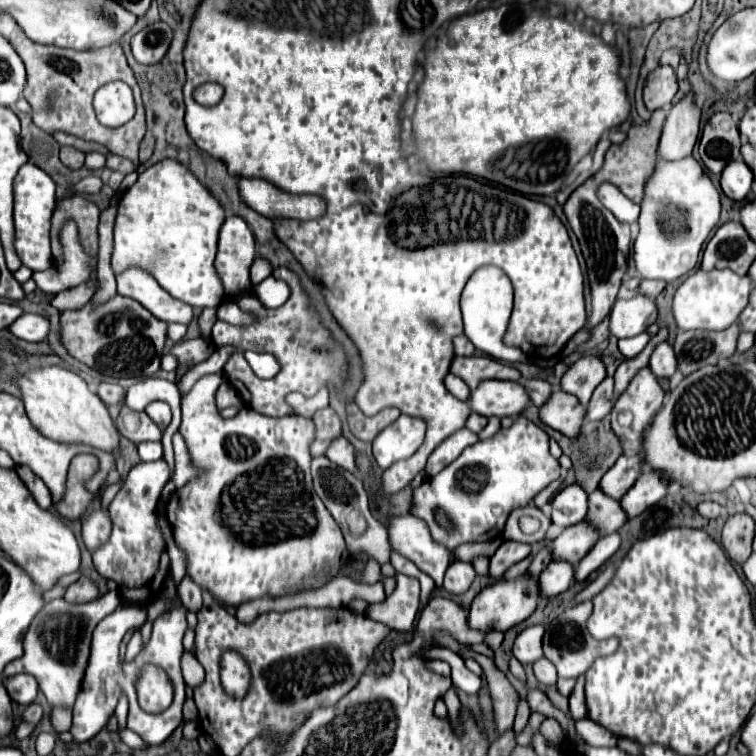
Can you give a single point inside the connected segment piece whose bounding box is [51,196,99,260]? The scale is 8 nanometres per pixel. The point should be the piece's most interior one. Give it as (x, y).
(85, 214)

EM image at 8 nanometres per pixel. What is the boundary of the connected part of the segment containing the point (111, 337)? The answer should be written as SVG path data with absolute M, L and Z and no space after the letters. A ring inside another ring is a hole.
M115 296L105 304L85 304L79 310L61 312L61 344L79 362L113 378L147 378L159 370L167 340L167 324L147 314L133 298ZM135 324L141 324L137 330Z

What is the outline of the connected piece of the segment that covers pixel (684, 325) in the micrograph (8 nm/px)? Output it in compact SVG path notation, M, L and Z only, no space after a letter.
M695 270L677 288L673 298L673 316L679 330L725 330L737 322L749 302L753 282L749 276L739 276L731 270Z

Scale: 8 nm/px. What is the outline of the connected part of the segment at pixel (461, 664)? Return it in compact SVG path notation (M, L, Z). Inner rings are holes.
M435 648L431 654L439 656L441 660L447 660L447 662L451 664L451 678L453 678L453 684L455 684L457 688L461 688L461 690L467 692L467 694L479 692L479 688L481 688L481 678L475 676L475 674L471 674L471 670L467 670L465 660L463 660L459 654L455 654L455 652L449 650L449 648L441 648L441 650Z

